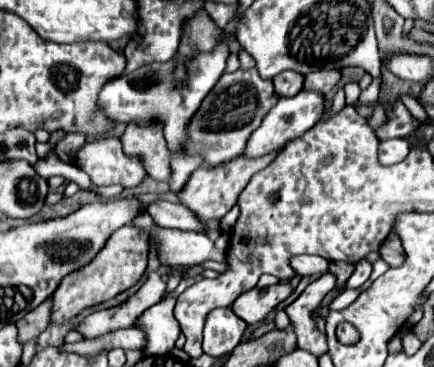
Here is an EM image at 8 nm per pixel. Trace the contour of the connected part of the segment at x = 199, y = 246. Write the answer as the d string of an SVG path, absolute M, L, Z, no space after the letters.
M149 214L137 216L137 220L133 220L133 226L145 230L151 236L151 242L159 242L161 262L173 268L183 264L201 264L205 260L227 260L227 254L223 250L217 250L207 236L189 234L183 230L165 230L157 226Z

